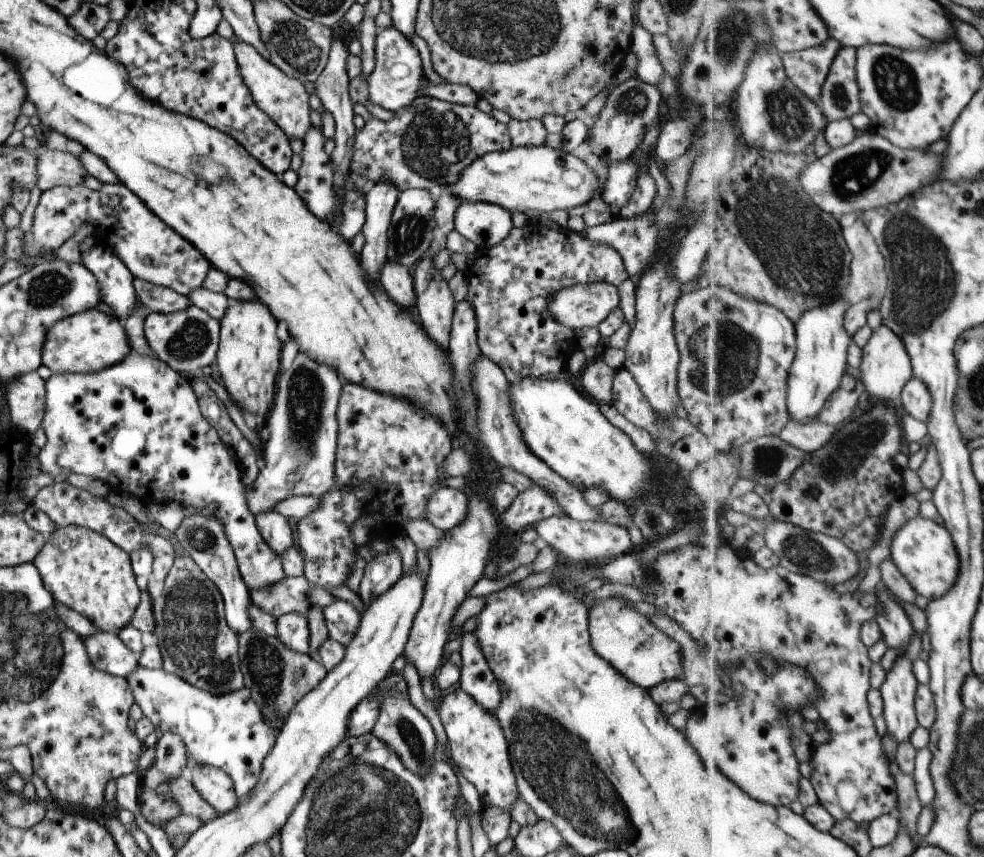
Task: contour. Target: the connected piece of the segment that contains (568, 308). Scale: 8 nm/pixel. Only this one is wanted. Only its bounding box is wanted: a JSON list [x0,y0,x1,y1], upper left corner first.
[548,281,620,332]

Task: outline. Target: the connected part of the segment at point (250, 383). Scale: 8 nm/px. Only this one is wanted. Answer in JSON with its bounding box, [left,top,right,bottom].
[214,300,282,418]

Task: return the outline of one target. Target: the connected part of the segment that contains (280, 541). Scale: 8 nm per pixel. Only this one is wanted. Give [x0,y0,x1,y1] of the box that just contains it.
[255,511,296,554]

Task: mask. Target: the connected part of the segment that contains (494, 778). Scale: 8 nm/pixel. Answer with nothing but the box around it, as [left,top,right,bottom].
[437,688,520,813]

